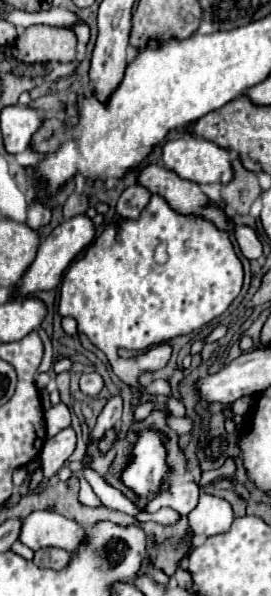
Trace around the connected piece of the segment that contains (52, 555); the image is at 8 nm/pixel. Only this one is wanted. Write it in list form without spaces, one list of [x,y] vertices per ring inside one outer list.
[[[43,547],[43,549],[35,551],[33,563],[37,567],[49,567],[49,569],[57,569],[59,571],[59,569],[63,569],[69,563],[69,557],[71,557],[71,553],[65,551],[65,549]]]

